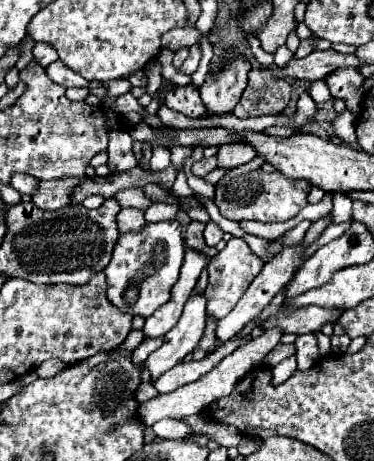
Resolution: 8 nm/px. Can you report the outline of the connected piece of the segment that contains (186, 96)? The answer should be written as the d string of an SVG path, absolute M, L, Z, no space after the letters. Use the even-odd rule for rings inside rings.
M193 84L175 86L173 90L169 90L165 96L165 104L189 118L199 118L199 116L207 114L207 108L203 106L203 102L199 98L199 90Z

